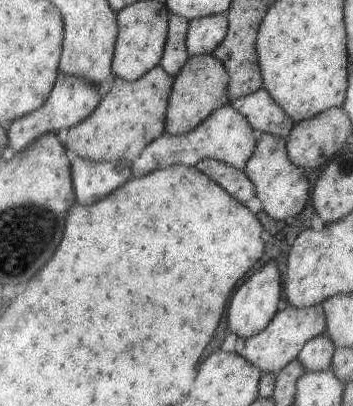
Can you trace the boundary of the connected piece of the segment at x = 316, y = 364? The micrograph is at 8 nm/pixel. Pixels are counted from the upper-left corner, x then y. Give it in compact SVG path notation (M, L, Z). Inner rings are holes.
M324 333L306 341L296 354L306 372L323 372L330 369L334 344Z

